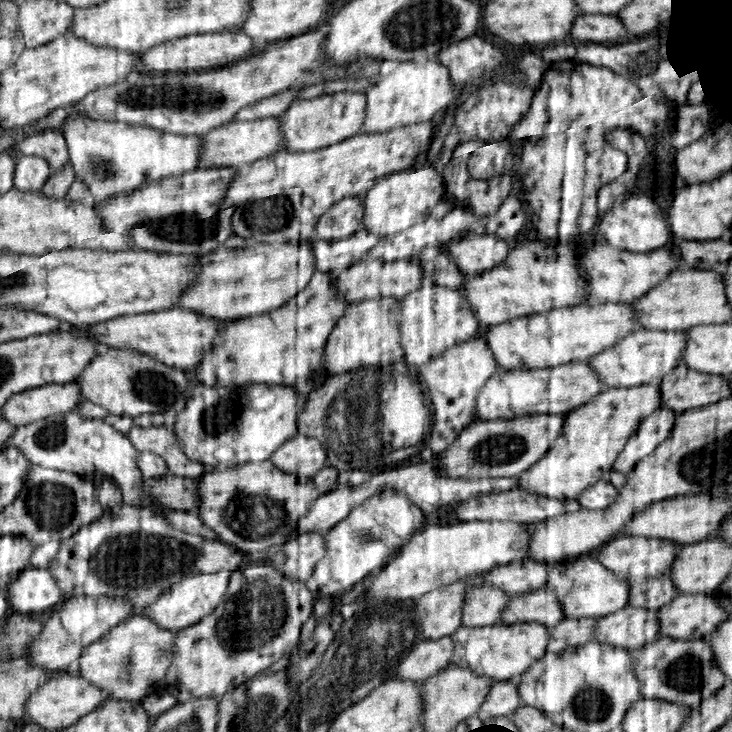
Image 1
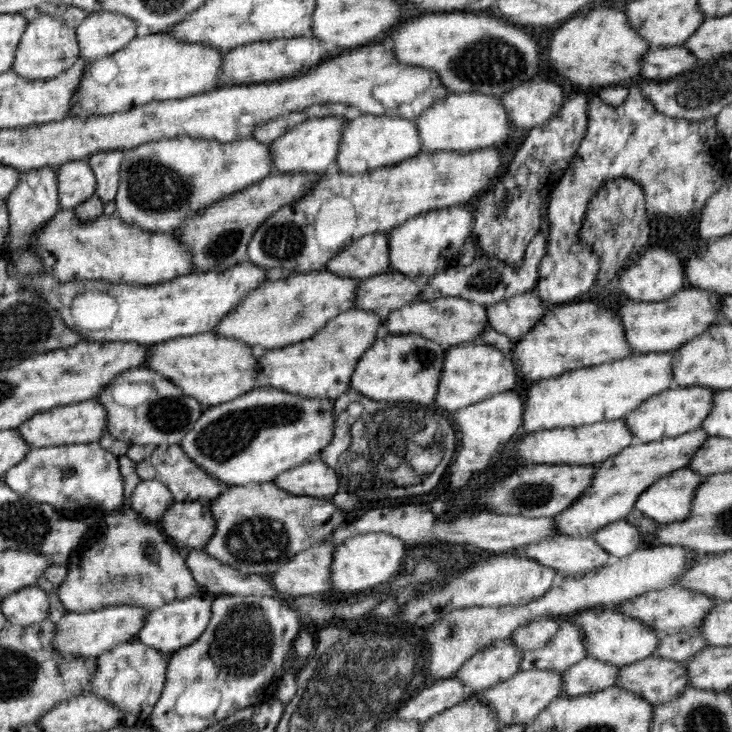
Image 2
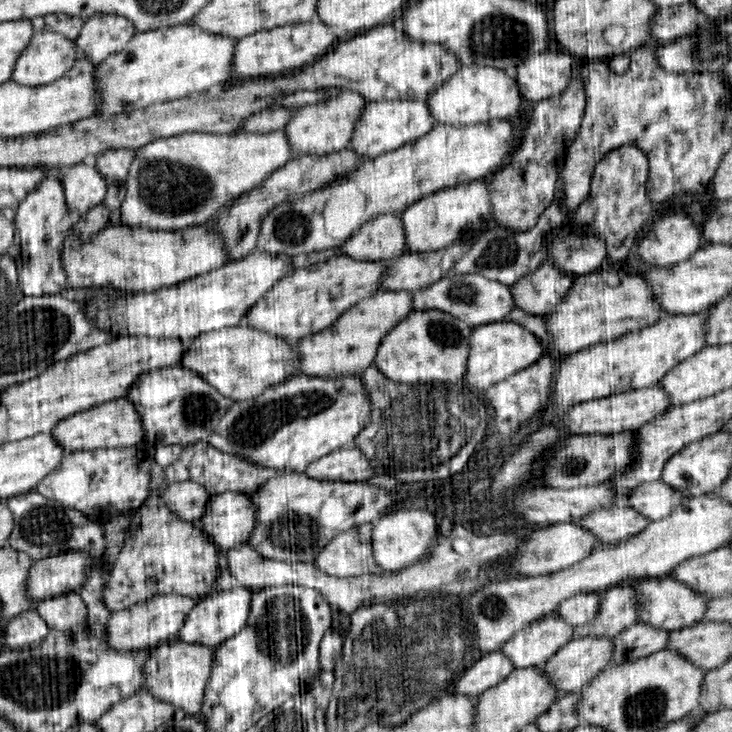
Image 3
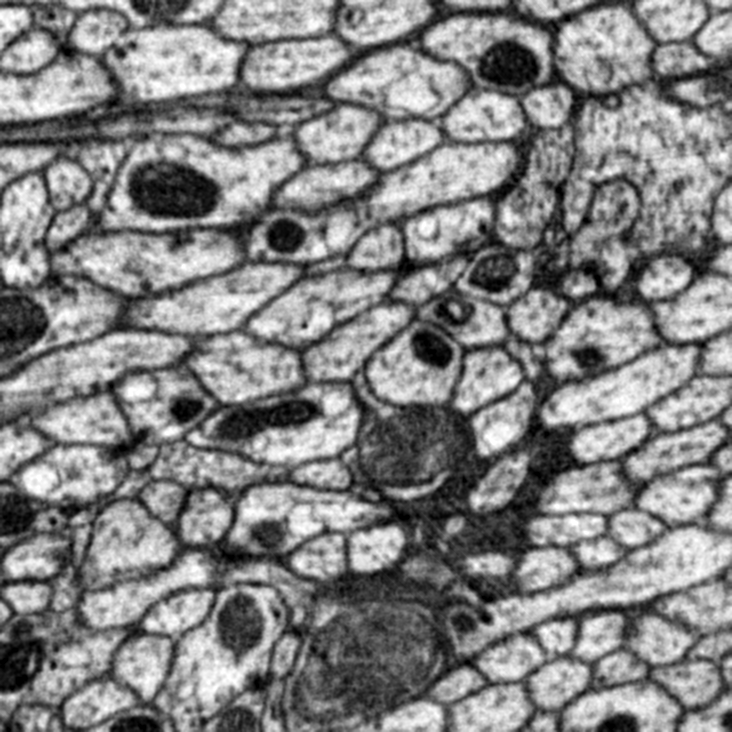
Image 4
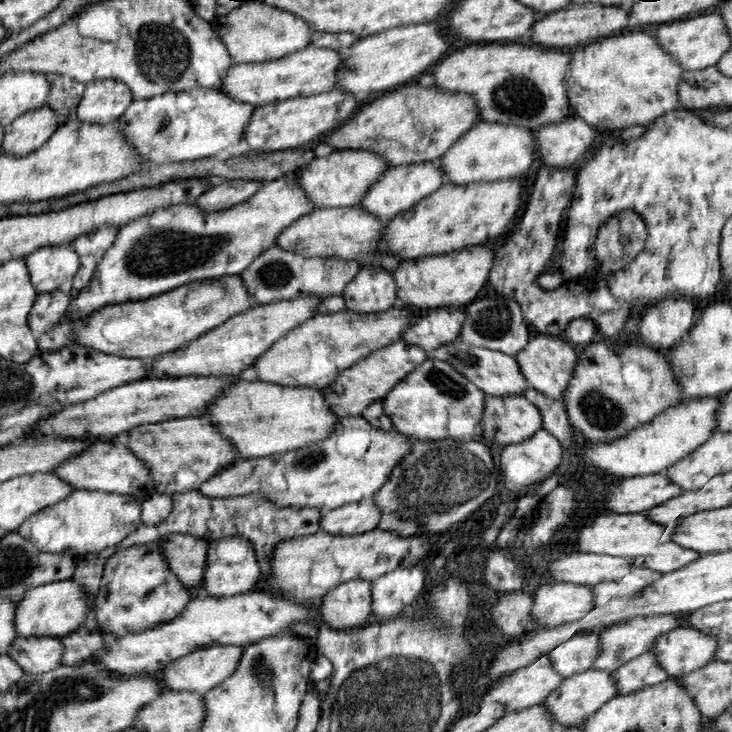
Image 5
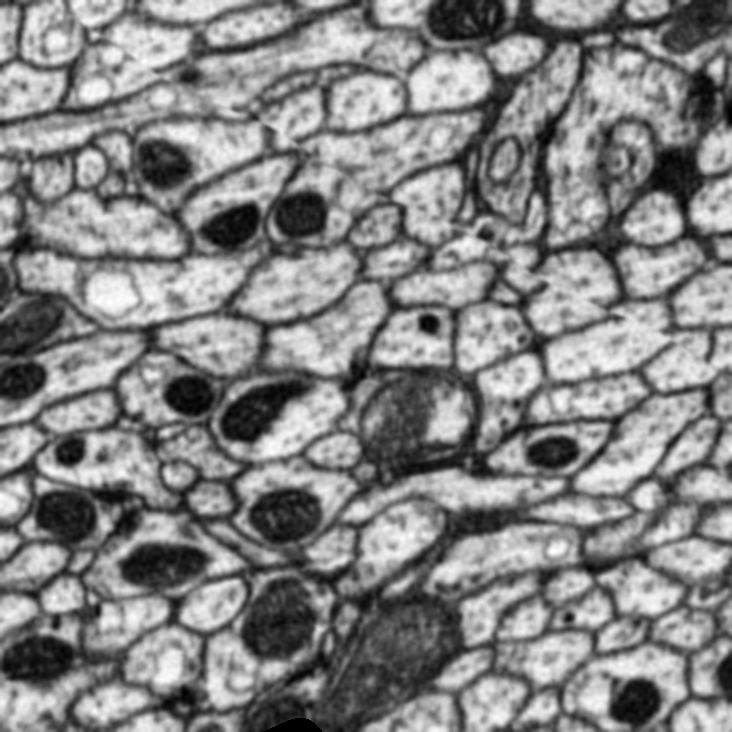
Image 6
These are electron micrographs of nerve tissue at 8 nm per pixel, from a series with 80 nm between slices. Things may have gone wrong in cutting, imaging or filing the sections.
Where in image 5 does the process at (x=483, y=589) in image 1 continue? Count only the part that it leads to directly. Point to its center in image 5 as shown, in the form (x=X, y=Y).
(x=529, y=683)

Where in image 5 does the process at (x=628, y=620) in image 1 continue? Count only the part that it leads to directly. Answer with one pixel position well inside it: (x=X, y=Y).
(x=713, y=688)

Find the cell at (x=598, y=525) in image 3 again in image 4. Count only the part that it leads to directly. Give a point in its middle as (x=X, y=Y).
(x=599, y=554)

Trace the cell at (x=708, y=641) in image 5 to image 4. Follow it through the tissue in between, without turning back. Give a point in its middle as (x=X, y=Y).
(x=656, y=640)

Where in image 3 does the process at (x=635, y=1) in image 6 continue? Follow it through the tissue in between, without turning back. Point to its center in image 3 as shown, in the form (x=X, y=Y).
(x=675, y=23)

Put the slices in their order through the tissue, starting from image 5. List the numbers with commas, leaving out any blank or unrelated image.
5, 4, 3, 2, 6, 1

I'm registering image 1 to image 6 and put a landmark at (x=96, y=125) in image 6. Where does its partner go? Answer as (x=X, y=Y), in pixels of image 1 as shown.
(x=34, y=130)

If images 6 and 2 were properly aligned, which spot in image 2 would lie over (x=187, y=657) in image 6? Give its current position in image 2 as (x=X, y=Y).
(x=143, y=677)

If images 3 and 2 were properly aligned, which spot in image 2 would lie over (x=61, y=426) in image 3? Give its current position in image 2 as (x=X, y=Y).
(x=37, y=420)

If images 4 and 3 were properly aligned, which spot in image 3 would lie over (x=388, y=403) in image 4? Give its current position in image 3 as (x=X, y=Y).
(x=407, y=384)

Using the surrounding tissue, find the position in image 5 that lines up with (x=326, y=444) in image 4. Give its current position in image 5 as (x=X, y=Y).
(x=346, y=487)

